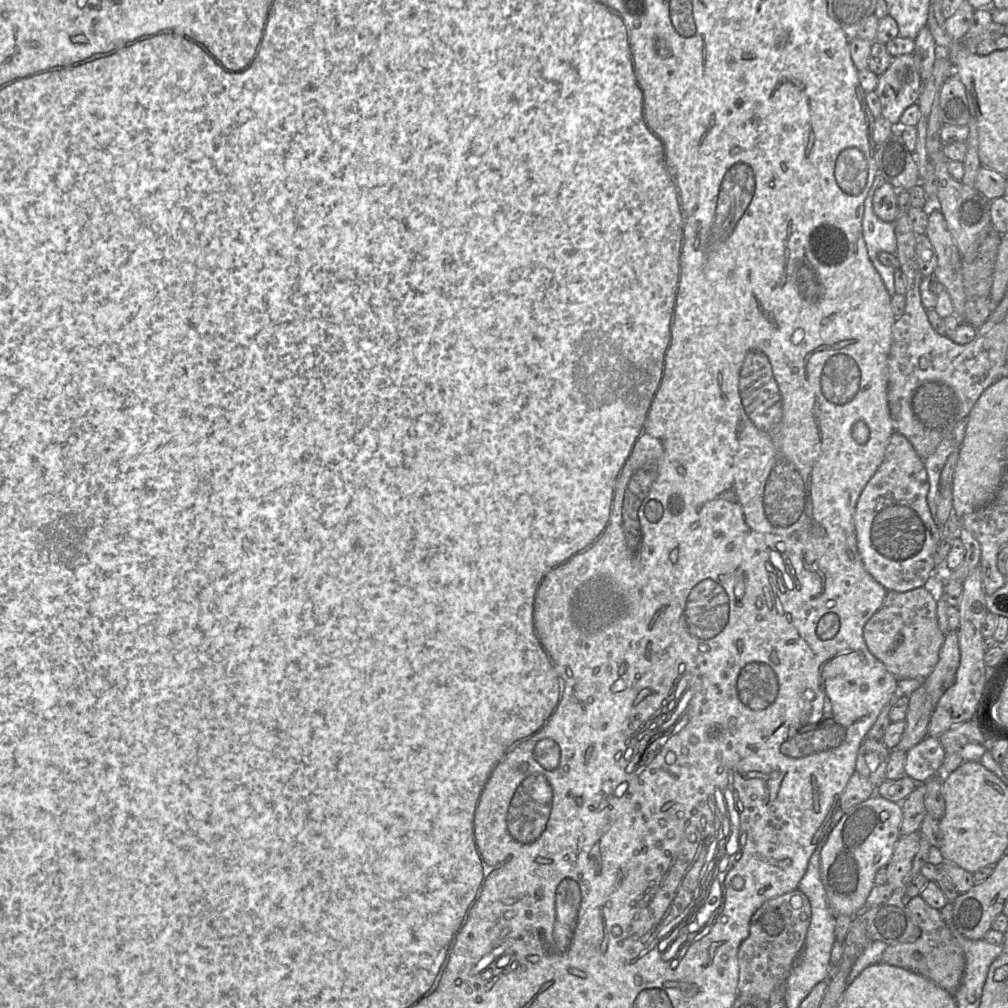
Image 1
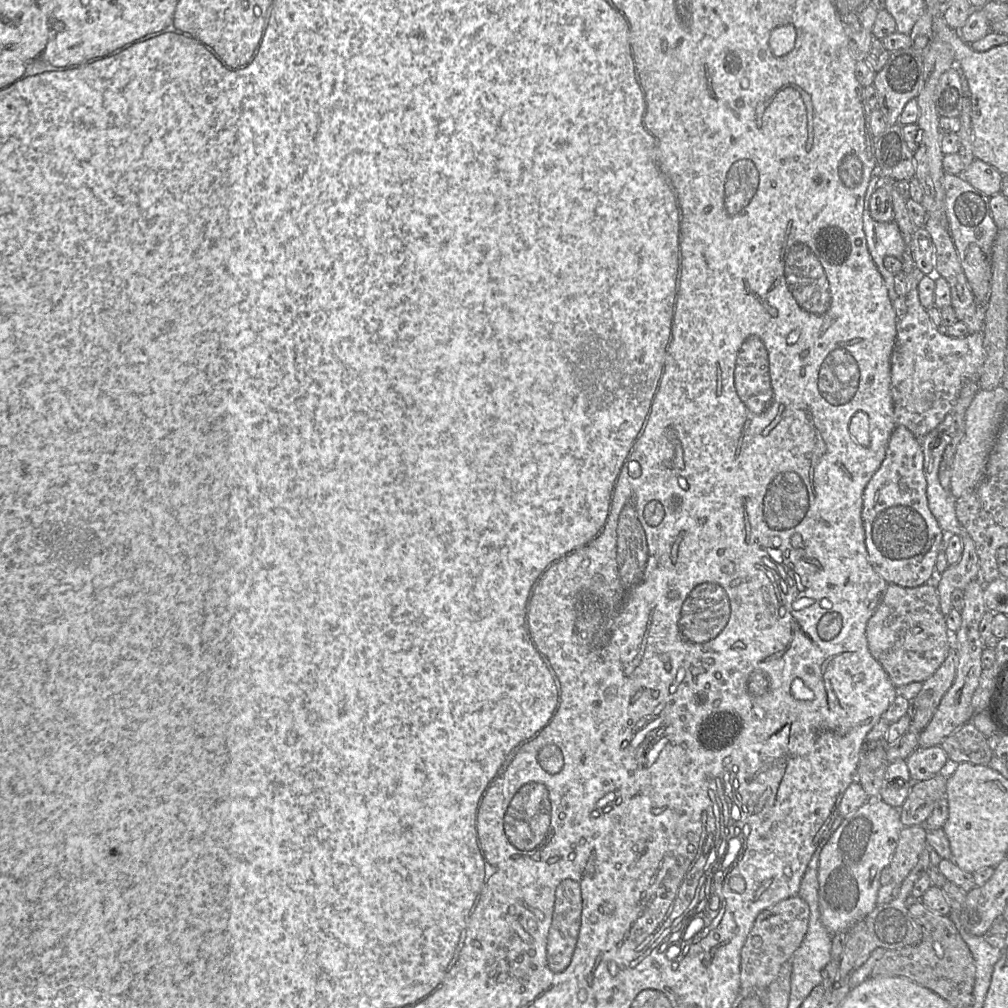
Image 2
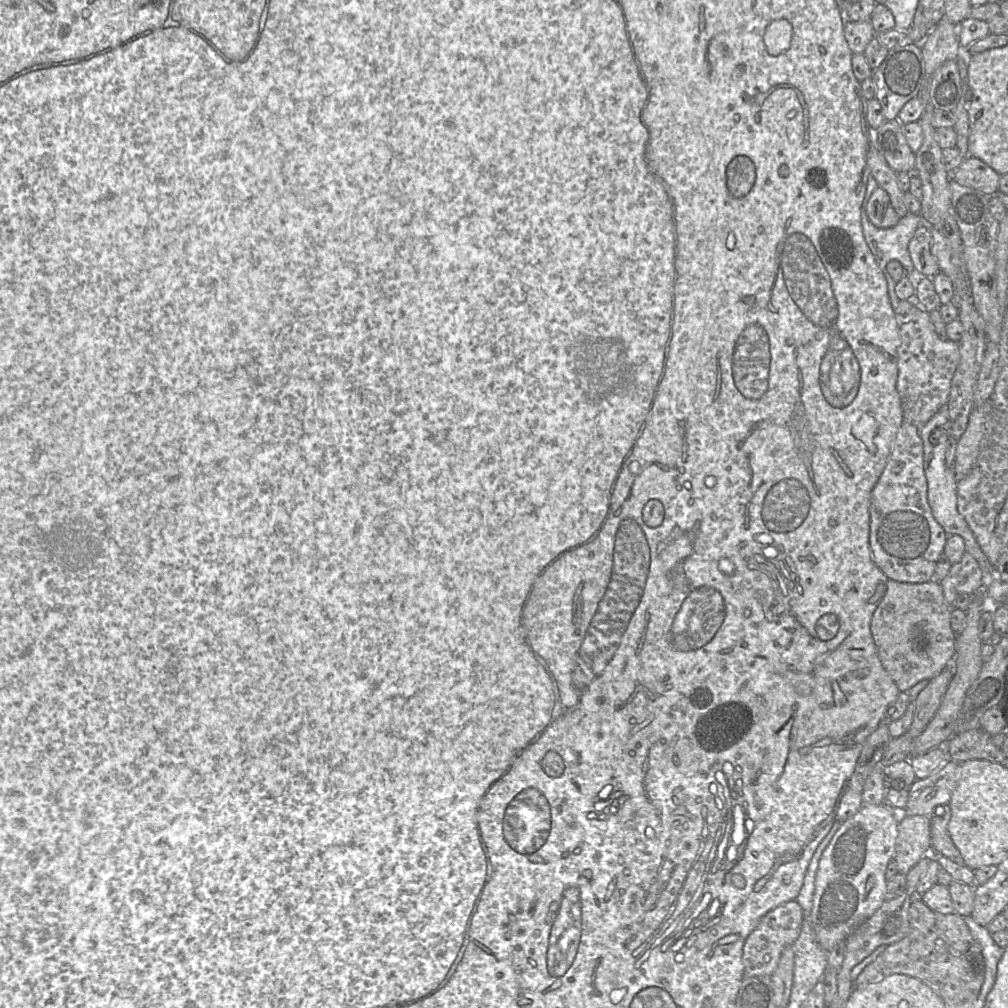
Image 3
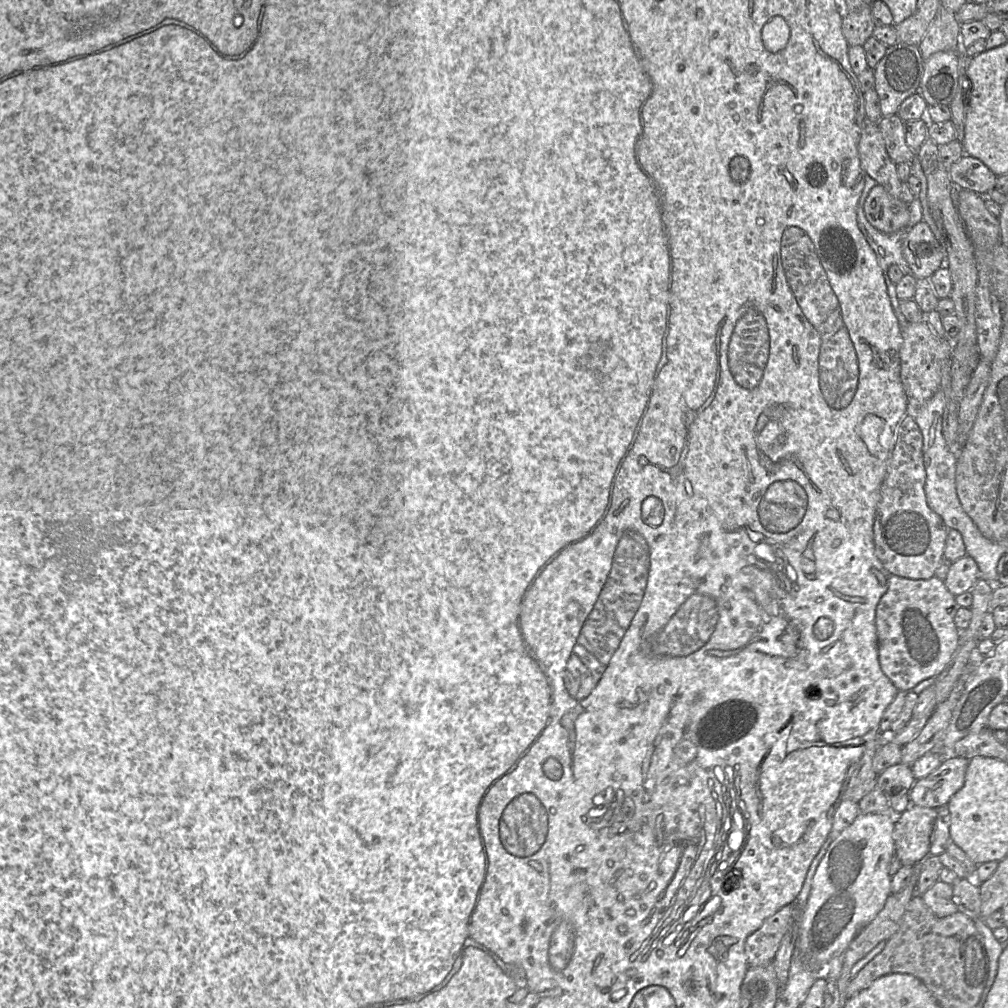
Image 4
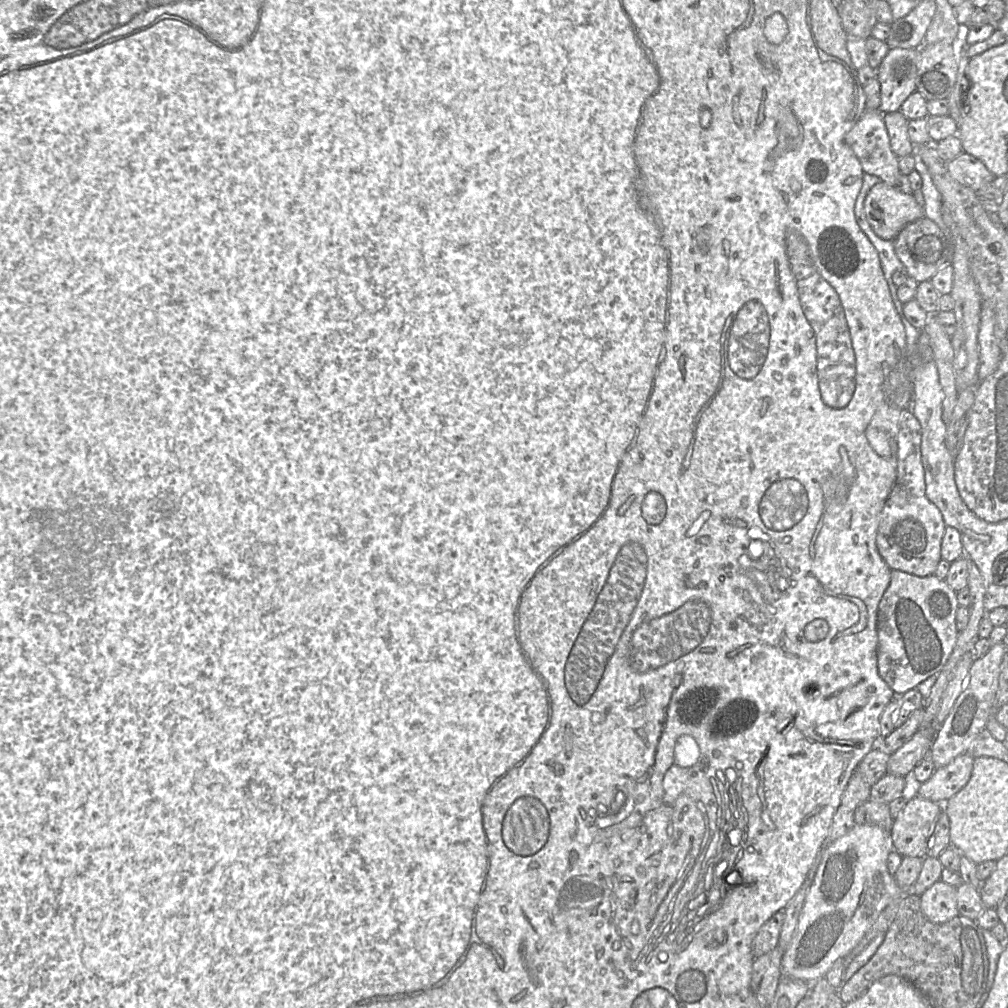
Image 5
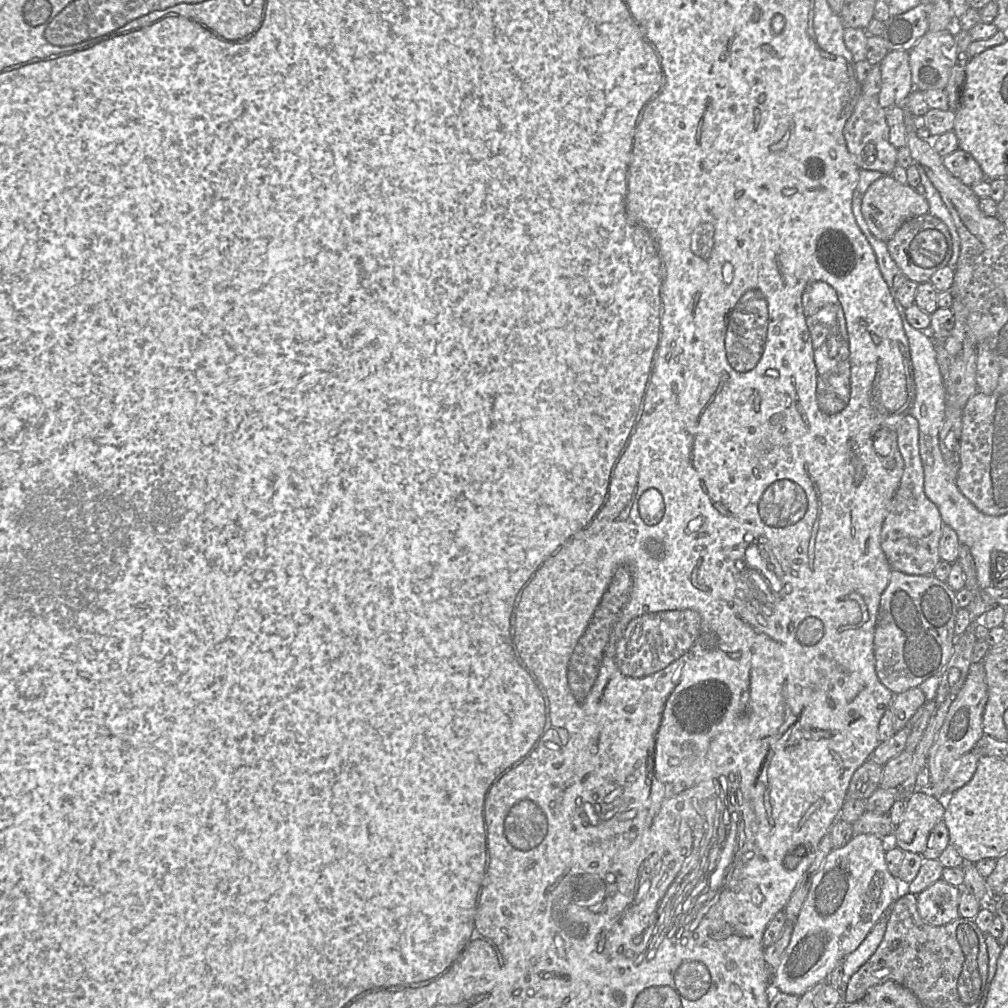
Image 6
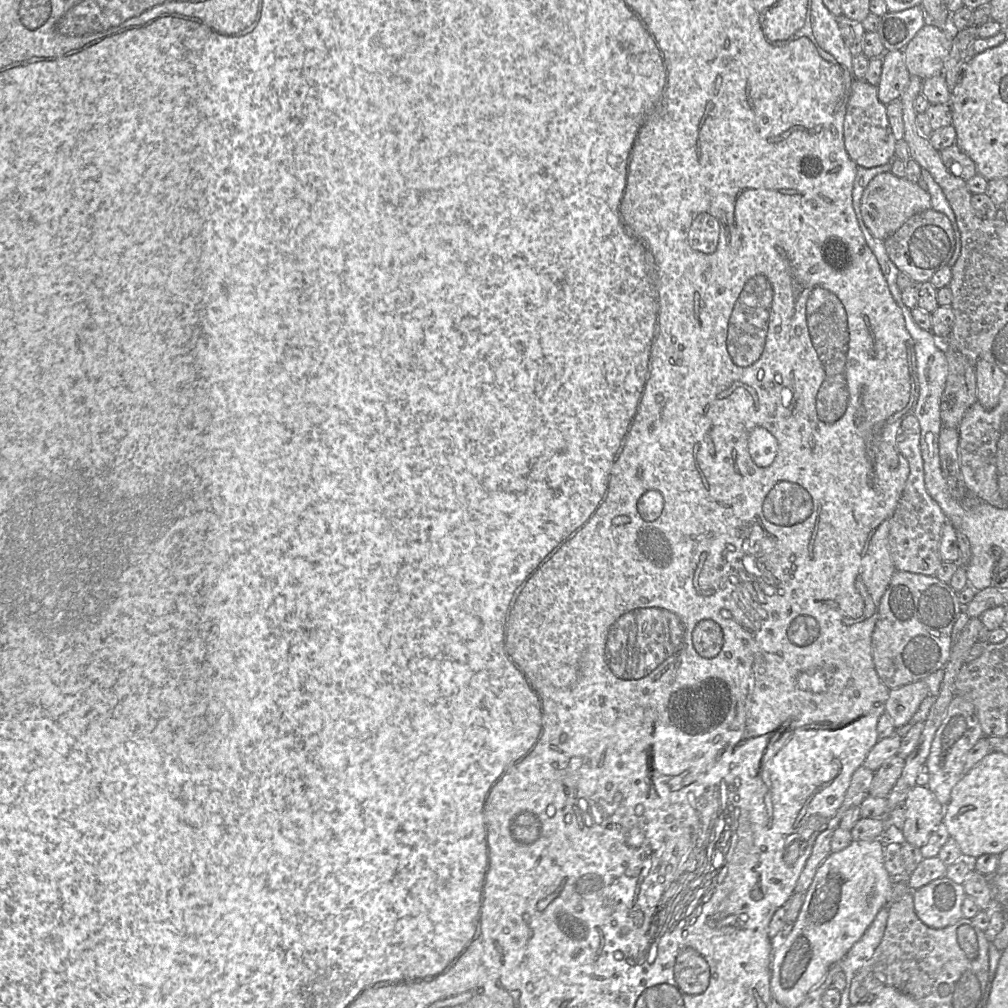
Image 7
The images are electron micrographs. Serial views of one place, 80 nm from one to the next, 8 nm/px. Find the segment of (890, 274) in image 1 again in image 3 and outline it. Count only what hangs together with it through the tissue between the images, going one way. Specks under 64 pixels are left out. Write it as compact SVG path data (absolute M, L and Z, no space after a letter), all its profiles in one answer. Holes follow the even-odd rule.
M870 174L870 176L868 178L865 196L864 196L862 205L861 205L861 224L862 224L863 234L864 234L865 240L869 246L869 249L871 250L872 254L874 255L877 265L881 269L881 271L886 279L887 286L888 286L888 295L889 295L889 299L891 302L892 309L895 312L895 314L898 316L898 306L899 306L900 299L898 299L898 297L896 296L895 282L892 279L892 277L890 276L890 274L888 273L886 266L889 261L897 260L902 264L906 273L909 276L916 277L914 265L913 265L913 262L912 262L910 254L909 254L908 245L909 245L909 242L910 242L911 238L913 237L916 229L922 223L925 223L925 222L923 222L920 214L913 214L908 211L908 213L903 218L900 218L898 223L893 227L878 228L875 225L873 225L867 216L866 207L867 207L868 201L869 201L873 191L877 187L878 187L878 184L877 184L876 180Z

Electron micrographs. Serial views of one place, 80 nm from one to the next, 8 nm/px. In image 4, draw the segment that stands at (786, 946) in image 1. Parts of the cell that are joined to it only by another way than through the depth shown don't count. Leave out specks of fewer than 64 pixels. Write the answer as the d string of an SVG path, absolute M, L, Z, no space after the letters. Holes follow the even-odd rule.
M794 903L786 905L769 916L745 942L749 967L773 964L781 941L794 919Z

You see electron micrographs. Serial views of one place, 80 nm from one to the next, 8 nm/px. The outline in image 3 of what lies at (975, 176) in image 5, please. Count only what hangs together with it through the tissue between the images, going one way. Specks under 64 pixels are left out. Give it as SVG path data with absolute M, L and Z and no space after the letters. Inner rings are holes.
M965 157L958 168L950 174L951 179L957 183L979 190L986 195L991 196L999 191L1001 175L978 158Z

